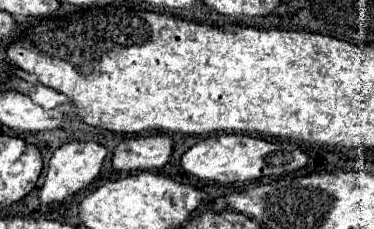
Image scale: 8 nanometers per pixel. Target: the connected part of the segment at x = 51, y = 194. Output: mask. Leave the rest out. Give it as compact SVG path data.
M68 142L60 146L50 160L50 168L48 168L44 186L40 190L40 202L42 204L62 202L64 198L76 194L78 190L84 190L100 174L106 154L108 150L98 142Z

